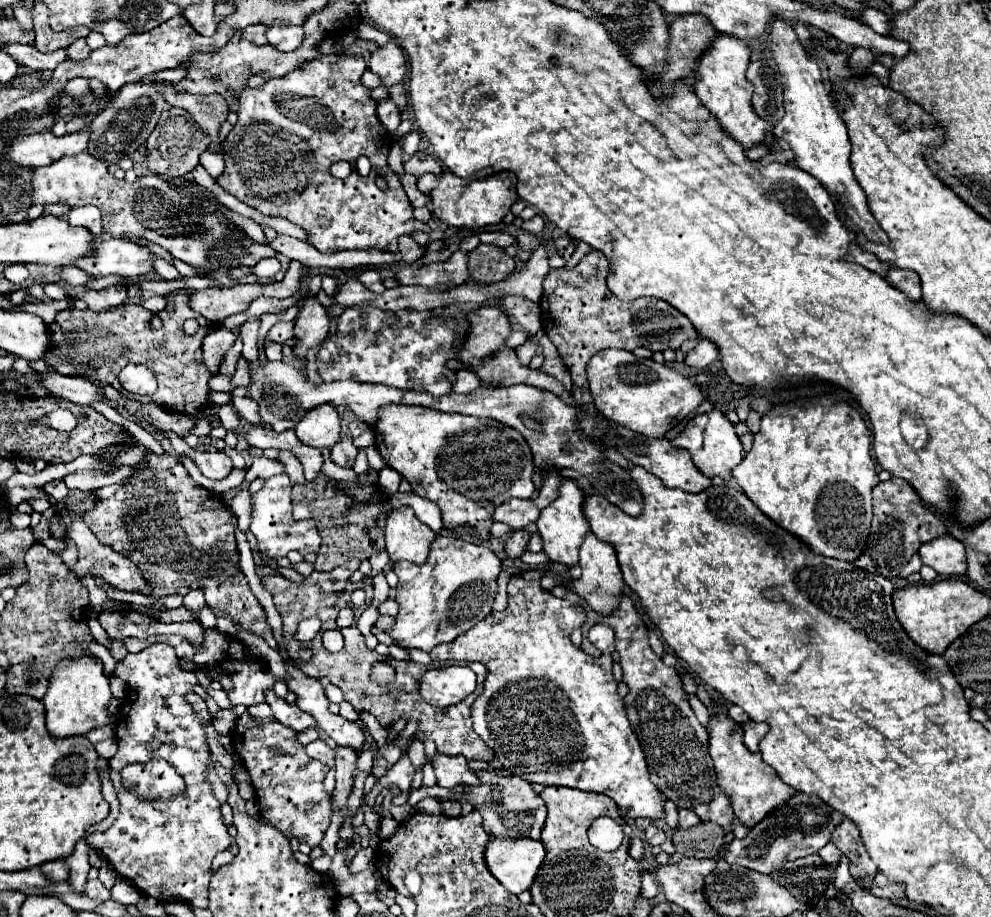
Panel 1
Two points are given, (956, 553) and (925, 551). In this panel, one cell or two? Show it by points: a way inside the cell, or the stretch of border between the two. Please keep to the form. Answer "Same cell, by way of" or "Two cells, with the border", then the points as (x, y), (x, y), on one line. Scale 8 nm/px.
Same cell, by way of (955, 552)

